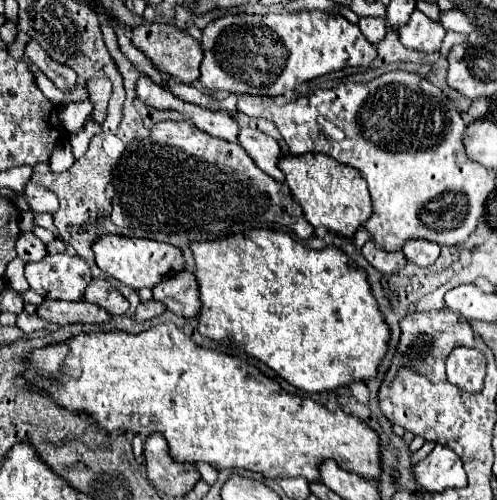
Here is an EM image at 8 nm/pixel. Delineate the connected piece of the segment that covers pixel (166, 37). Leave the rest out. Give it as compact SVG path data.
M143 22L141 26L133 28L131 40L133 40L135 48L139 48L147 58L151 58L151 62L163 74L169 74L171 78L177 78L179 82L185 82L185 84L191 84L199 78L199 64L203 58L203 50L201 50L201 44L197 40L193 40L185 30L171 26L171 24Z

